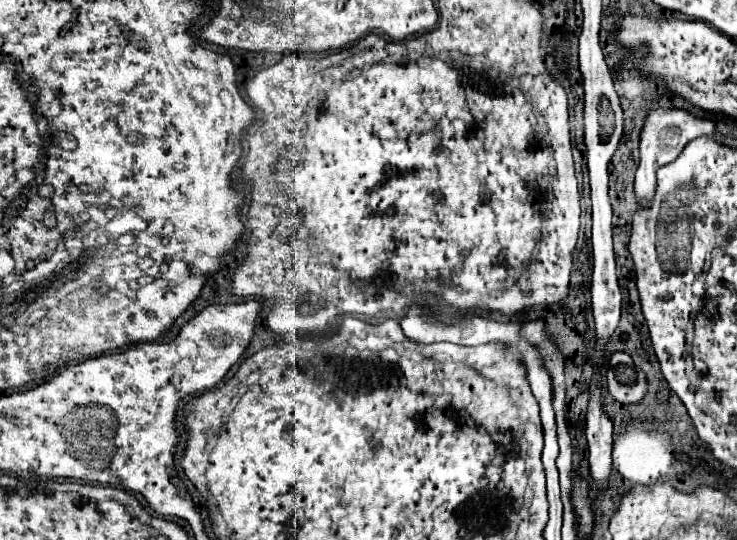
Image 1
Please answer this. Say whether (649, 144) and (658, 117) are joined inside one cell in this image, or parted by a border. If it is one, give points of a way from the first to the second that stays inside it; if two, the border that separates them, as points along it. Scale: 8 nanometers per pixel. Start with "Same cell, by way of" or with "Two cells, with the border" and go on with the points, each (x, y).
Same cell, by way of (655, 131)

